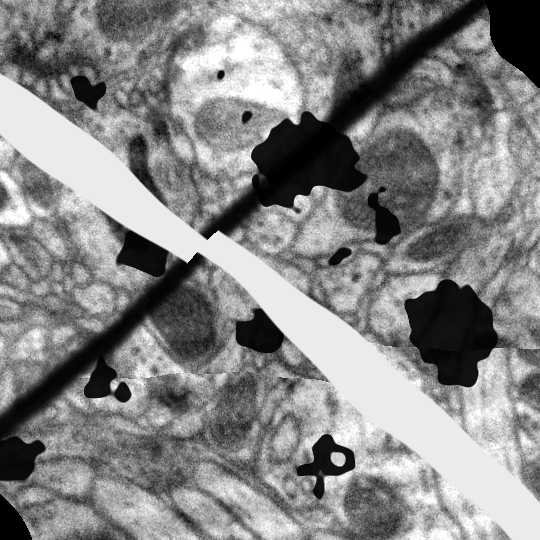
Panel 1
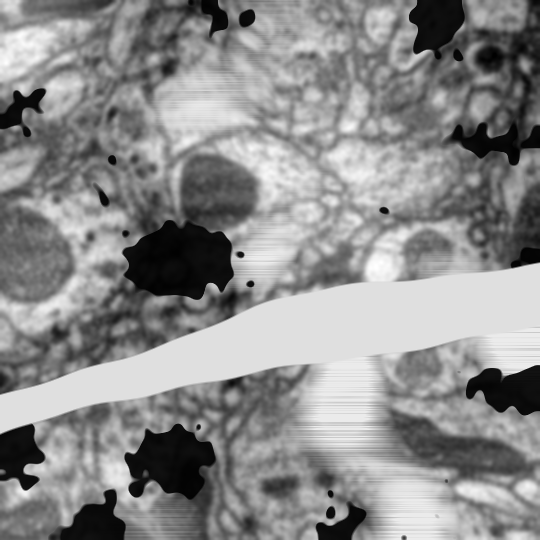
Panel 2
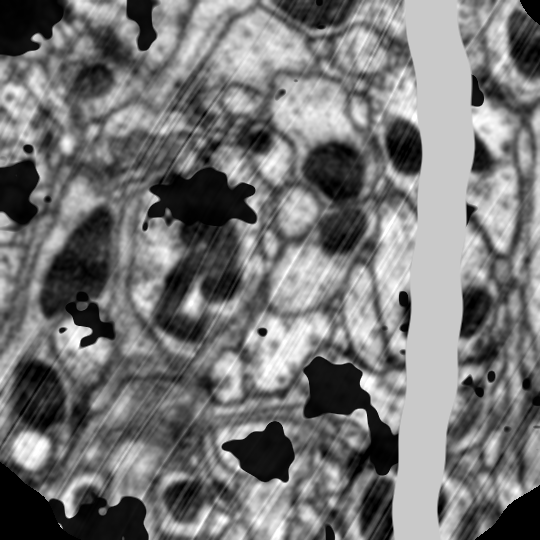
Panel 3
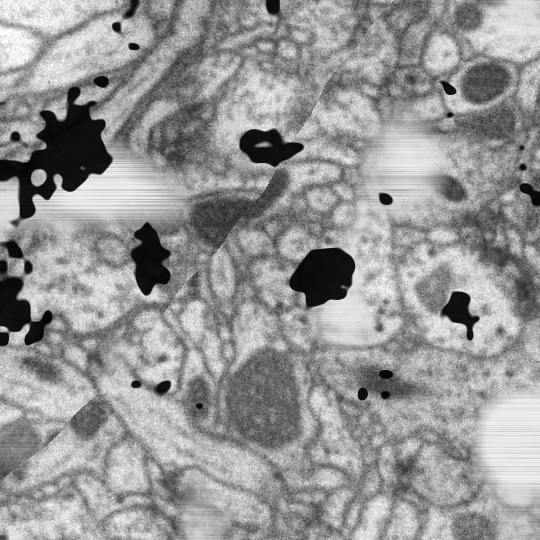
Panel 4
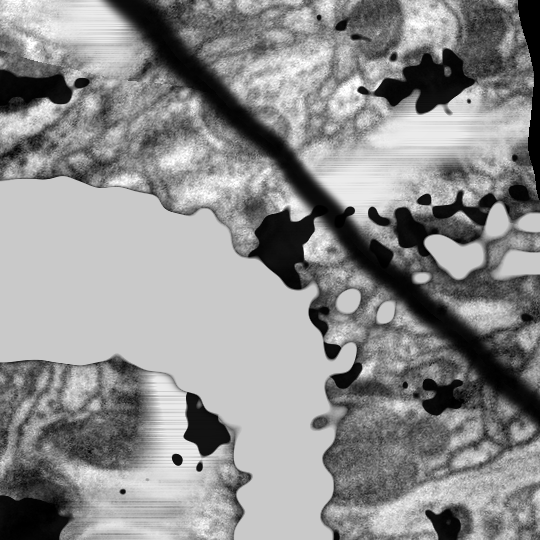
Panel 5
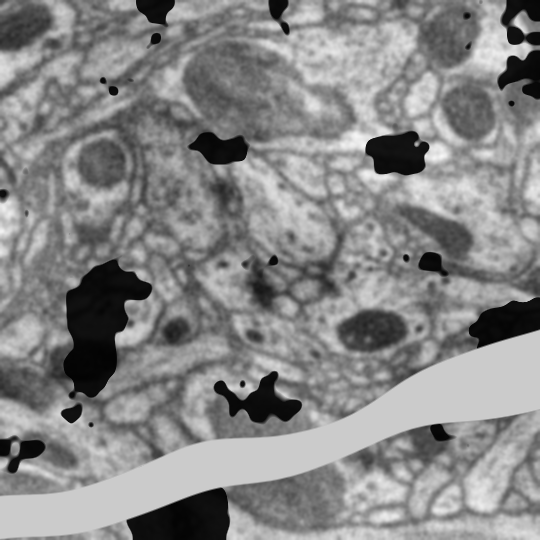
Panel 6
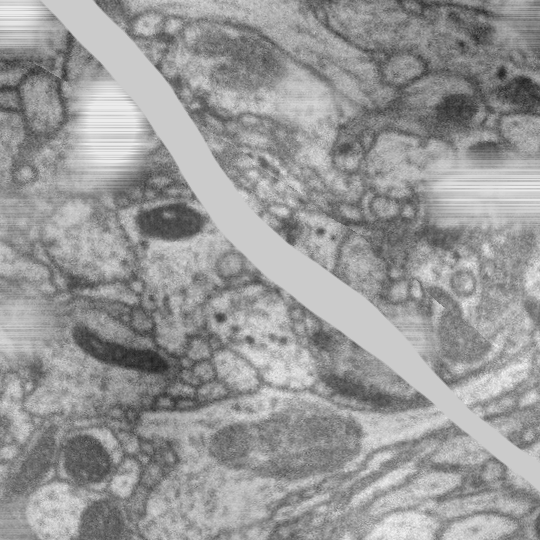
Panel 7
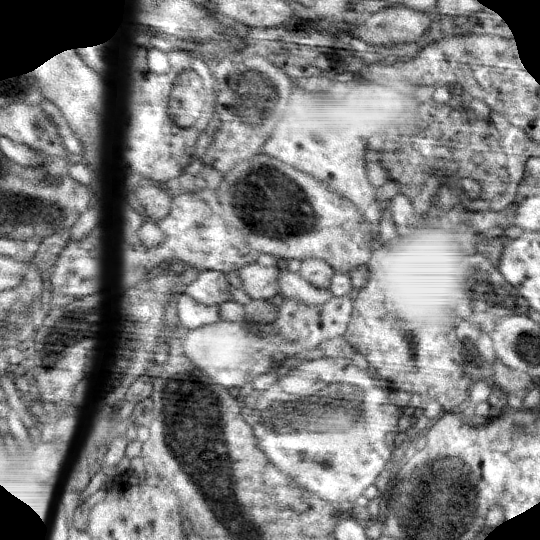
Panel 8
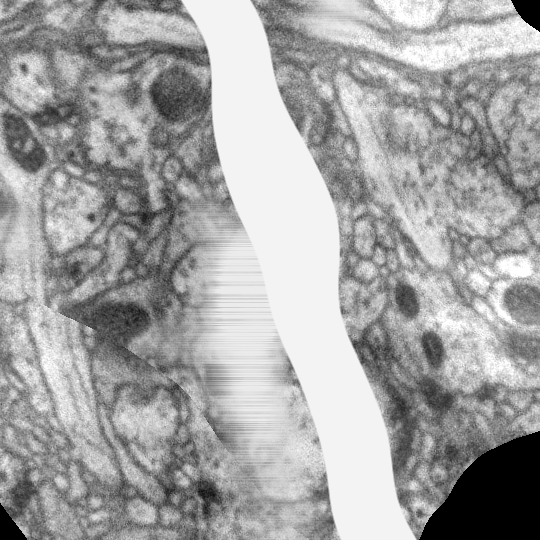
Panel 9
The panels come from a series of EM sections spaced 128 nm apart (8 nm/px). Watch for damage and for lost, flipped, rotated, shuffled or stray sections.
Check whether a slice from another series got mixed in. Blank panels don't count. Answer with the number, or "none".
3

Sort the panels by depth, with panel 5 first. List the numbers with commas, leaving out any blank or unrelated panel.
5, 6, 7, 9, 4, 1, 8, 2

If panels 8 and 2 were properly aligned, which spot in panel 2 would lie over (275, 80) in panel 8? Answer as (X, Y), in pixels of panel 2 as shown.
(132, 103)

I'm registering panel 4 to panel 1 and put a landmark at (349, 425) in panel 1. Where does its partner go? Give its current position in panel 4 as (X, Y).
(89, 296)

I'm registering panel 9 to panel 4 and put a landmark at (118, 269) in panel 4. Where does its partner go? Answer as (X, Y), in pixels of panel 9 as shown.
(152, 148)

